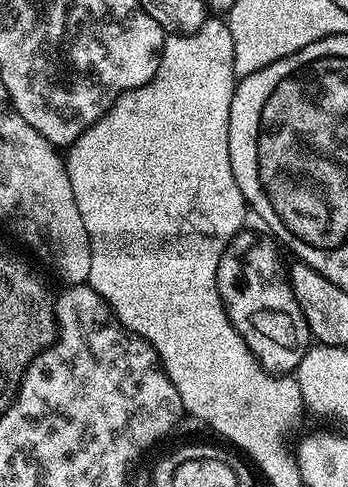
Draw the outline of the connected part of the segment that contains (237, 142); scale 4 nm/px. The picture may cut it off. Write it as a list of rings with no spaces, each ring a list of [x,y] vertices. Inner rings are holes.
[[[324,39],[306,45],[306,49],[290,57],[282,57],[278,61],[267,63],[237,82],[236,92],[233,93],[230,101],[228,148],[230,165],[234,169],[234,181],[238,181],[238,189],[242,189],[245,203],[248,204],[251,199],[256,199],[256,195],[268,195],[268,187],[264,187],[264,175],[260,175],[260,139],[264,139],[264,111],[268,111],[268,103],[272,103],[272,95],[280,91],[280,83],[288,83],[288,79],[296,79],[296,75],[304,75],[304,71],[308,71],[312,63],[320,63],[320,59],[332,59],[332,55],[324,51]]]

